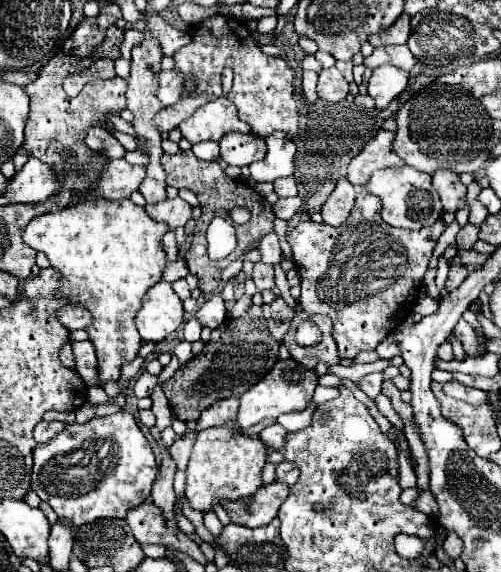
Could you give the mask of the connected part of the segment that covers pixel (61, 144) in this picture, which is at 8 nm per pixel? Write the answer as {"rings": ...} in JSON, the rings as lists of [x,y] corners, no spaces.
{"rings":[[[61,52],[57,53],[42,67],[38,78],[36,78],[36,82],[32,82],[32,84],[26,86],[26,92],[30,96],[30,118],[28,118],[28,124],[26,124],[24,146],[26,146],[26,150],[28,150],[30,156],[40,158],[42,162],[50,164],[52,168],[56,168],[56,172],[60,172],[64,176],[62,178],[62,188],[64,190],[60,190],[60,198],[56,198],[56,206],[58,208],[64,208],[64,206],[70,204],[70,194],[72,192],[84,192],[84,190],[88,190],[90,184],[96,180],[98,172],[104,166],[104,156],[100,152],[90,150],[84,144],[86,128],[88,126],[96,126],[100,120],[104,120],[104,114],[108,114],[108,112],[118,114],[120,110],[126,108],[126,82],[122,78],[112,78],[112,80],[102,80],[102,82],[90,82],[90,84],[84,86],[84,90],[76,98],[66,96],[62,81],[67,75],[67,69],[71,68],[70,65],[75,60],[70,55],[62,54]]]}

